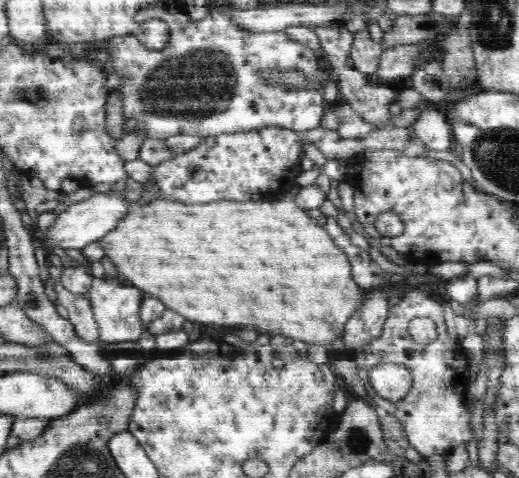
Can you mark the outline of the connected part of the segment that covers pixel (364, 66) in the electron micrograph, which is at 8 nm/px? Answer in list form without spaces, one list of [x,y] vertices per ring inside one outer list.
[[[367,26],[364,30],[354,35],[352,49],[349,57],[352,58],[352,65],[362,73],[368,80],[375,80],[374,75],[378,71],[378,63],[380,63],[380,55],[383,52],[382,43],[378,44],[370,38]]]

